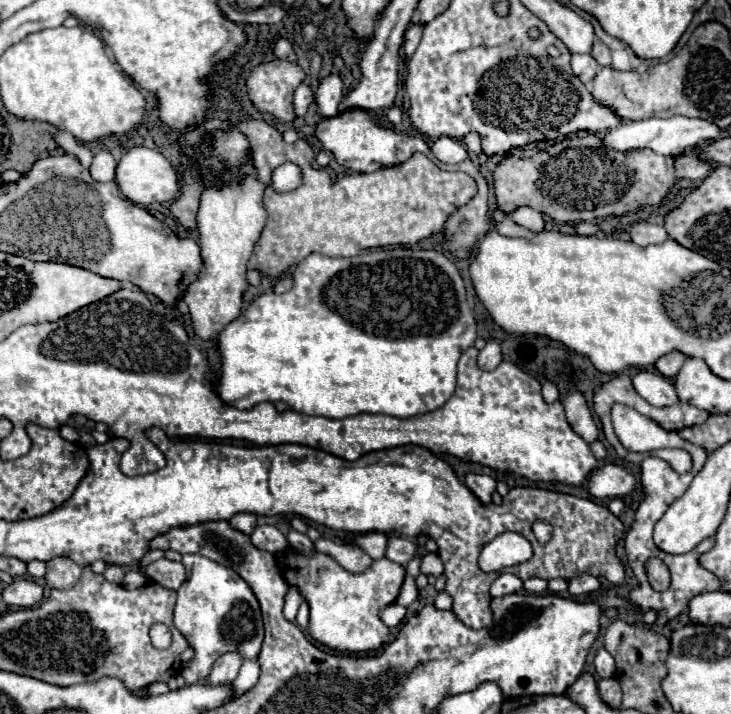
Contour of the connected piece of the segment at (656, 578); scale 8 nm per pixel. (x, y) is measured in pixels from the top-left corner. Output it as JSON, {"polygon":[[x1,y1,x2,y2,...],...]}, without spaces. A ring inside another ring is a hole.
{"polygon":[[652,558,648,564,646,564,646,570,648,570,648,580,650,580,650,586,654,590,666,590,668,584,670,584,670,574,668,574,668,568,664,566,664,562,660,562,658,558]]}

